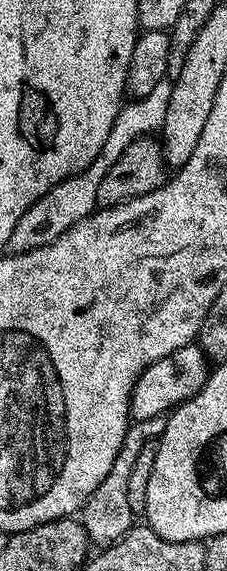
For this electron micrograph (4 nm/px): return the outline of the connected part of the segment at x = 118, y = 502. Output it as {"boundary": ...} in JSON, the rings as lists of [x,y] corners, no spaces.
{"boundary":[[[160,417],[134,422],[126,429],[124,444],[120,444],[120,452],[116,452],[116,460],[112,460],[112,468],[108,468],[108,476],[100,480],[100,484],[92,492],[92,496],[88,496],[88,500],[82,505],[80,511],[82,527],[95,547],[105,548],[114,545],[130,531],[131,526],[135,525],[136,516],[128,504],[128,479],[144,444],[161,438],[165,427],[166,418]]]}

